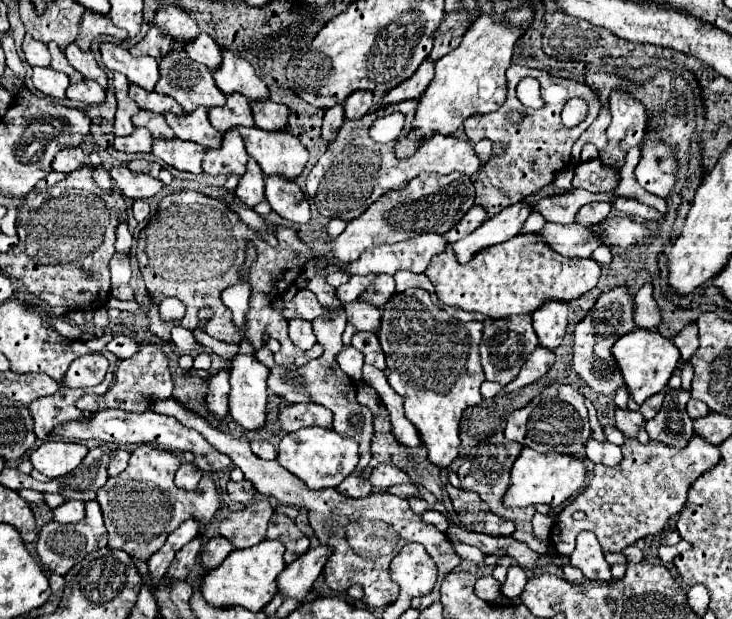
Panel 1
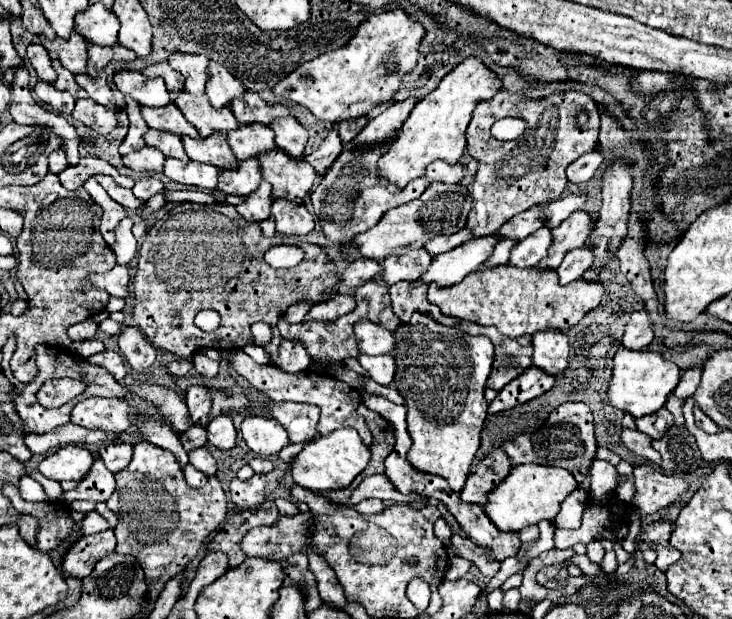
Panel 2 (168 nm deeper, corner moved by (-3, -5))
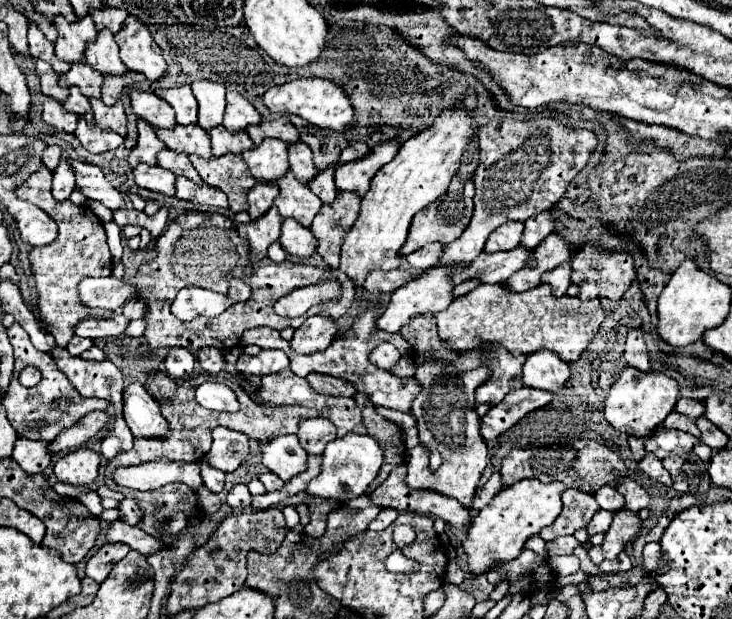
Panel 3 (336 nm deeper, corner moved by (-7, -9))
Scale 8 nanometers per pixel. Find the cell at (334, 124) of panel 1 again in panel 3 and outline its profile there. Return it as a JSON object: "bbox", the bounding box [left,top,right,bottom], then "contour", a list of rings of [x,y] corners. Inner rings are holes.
{"bbox":[310,169,336,205],"contour":[[[334,169],[320,171],[316,181],[310,181],[310,191],[324,203],[330,205],[336,199],[336,187],[334,187]]]}

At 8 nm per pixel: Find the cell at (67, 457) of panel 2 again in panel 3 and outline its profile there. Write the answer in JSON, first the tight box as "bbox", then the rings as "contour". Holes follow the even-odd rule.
{"bbox":[54,449,100,485],"contour":[[[78,449],[60,457],[54,465],[54,475],[62,483],[90,485],[98,477],[100,455],[90,449]]]}

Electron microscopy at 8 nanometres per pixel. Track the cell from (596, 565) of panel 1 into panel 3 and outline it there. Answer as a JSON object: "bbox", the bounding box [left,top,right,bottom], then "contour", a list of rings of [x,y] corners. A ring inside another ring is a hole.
{"bbox":[602,511,644,559],"contour":[[[632,511],[616,513],[614,521],[604,537],[604,543],[602,543],[604,557],[616,559],[618,553],[624,551],[624,547],[628,543],[632,543],[632,539],[636,539],[636,535],[640,535],[642,529],[644,529],[644,523],[638,517],[638,513],[632,513]]]}

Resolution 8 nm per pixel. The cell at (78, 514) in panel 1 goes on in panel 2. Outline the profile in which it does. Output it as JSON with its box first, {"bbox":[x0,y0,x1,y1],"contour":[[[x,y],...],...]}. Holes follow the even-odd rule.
{"bbox":[80,511,108,535],"contour":[[[96,511],[86,513],[84,519],[80,521],[80,531],[82,531],[84,535],[94,535],[94,533],[104,531],[104,529],[108,529],[108,523],[106,523],[106,519],[100,517]]]}

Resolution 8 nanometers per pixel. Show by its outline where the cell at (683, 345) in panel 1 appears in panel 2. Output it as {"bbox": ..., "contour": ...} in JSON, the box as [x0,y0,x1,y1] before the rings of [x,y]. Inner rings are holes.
{"bbox":[674,365,702,399],"contour":[[[696,365],[692,369],[686,369],[682,371],[682,377],[680,377],[680,383],[676,385],[674,389],[674,395],[678,395],[680,399],[688,399],[694,395],[698,383],[700,383],[700,375],[702,375],[702,369]]]}

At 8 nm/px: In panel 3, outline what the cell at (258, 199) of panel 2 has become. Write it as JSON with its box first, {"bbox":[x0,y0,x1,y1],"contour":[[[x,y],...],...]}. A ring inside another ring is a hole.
{"bbox":[236,207,282,263],"contour":[[[272,207],[266,215],[262,215],[260,219],[252,221],[250,225],[238,225],[236,231],[240,237],[248,239],[250,243],[250,263],[262,261],[264,257],[268,257],[268,247],[280,239],[280,227],[282,227],[282,217],[280,213]]]}

